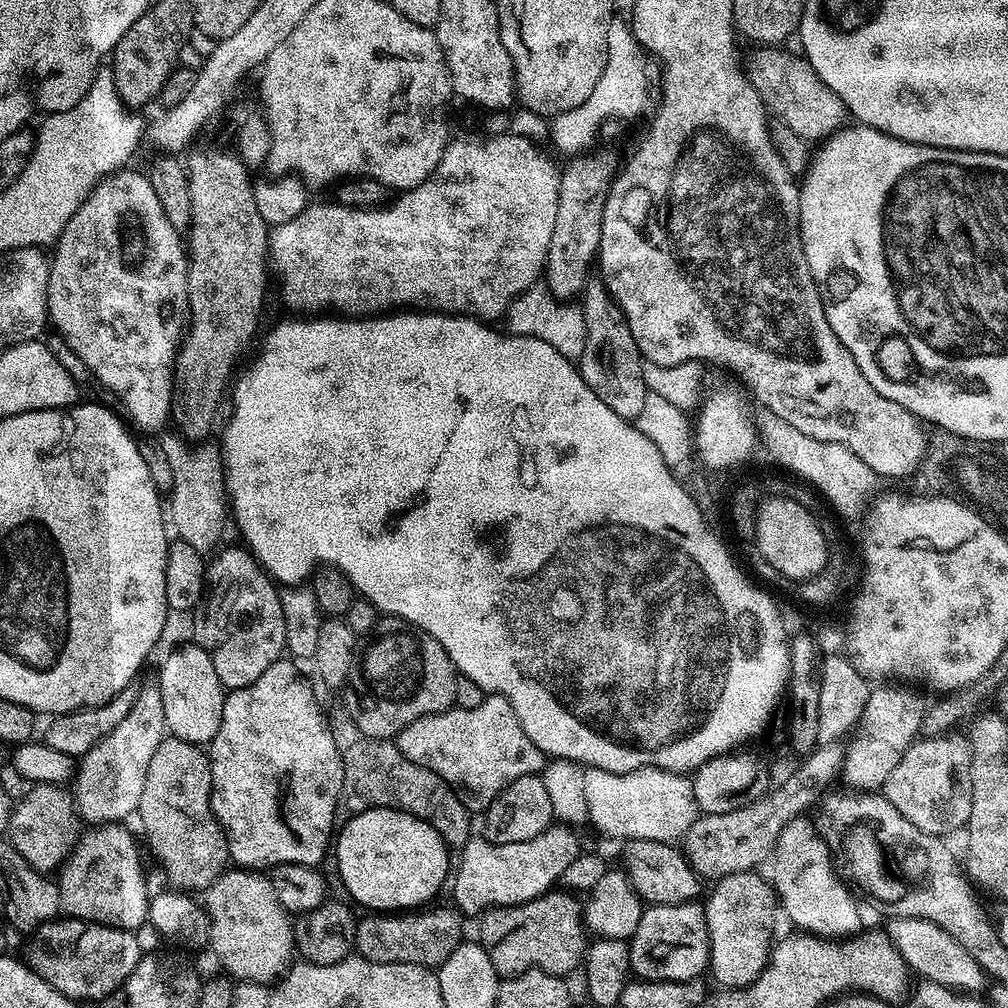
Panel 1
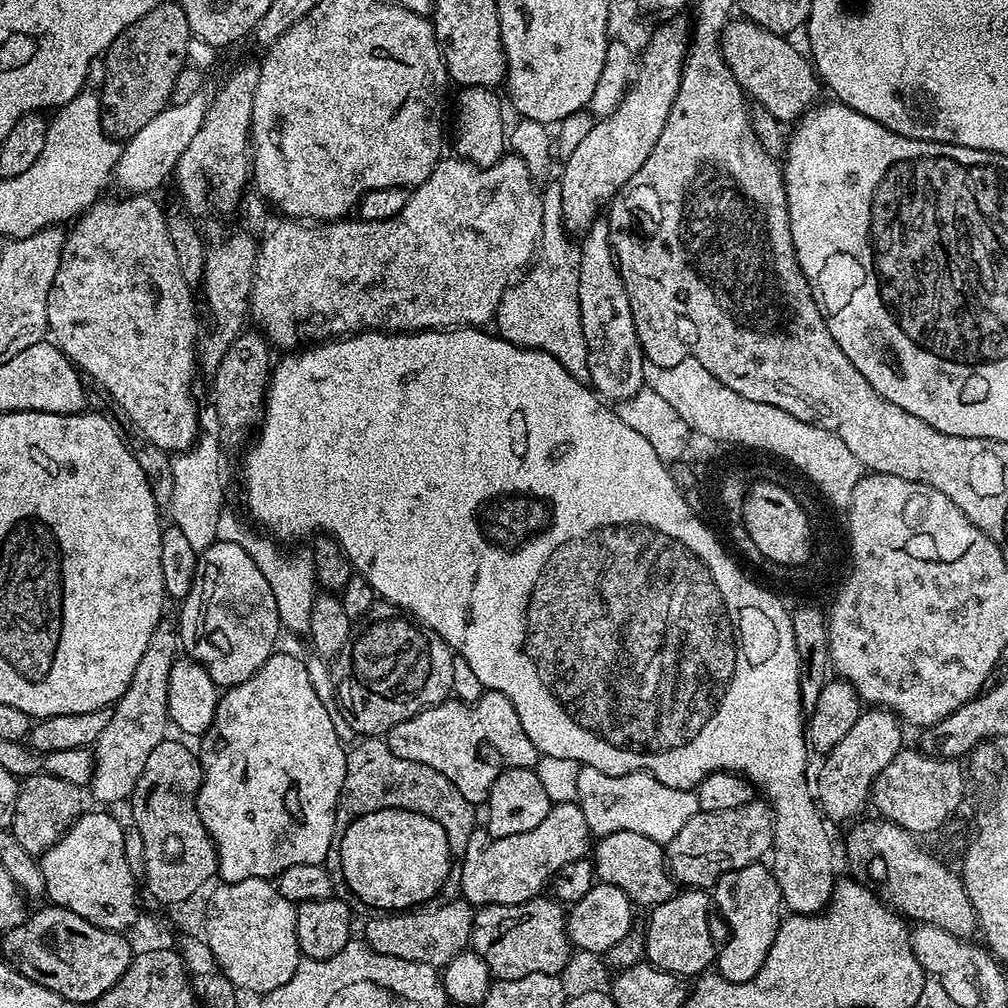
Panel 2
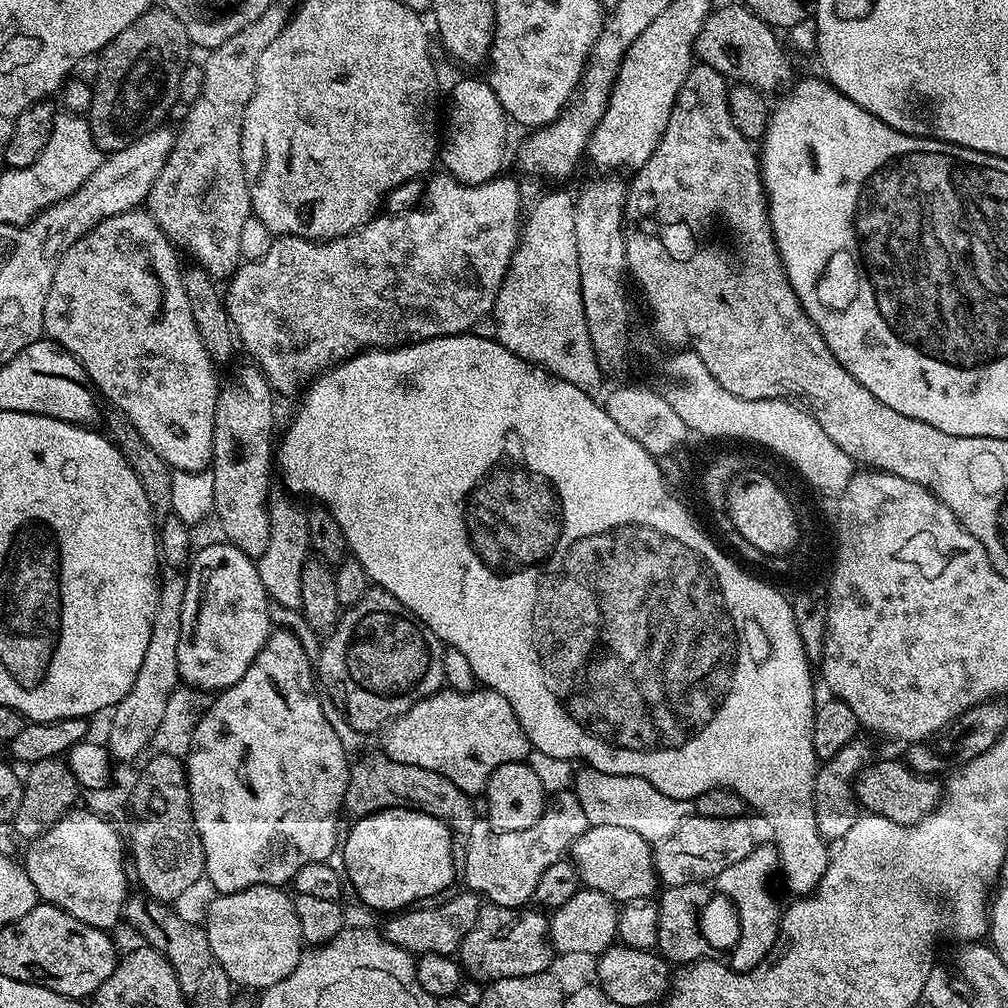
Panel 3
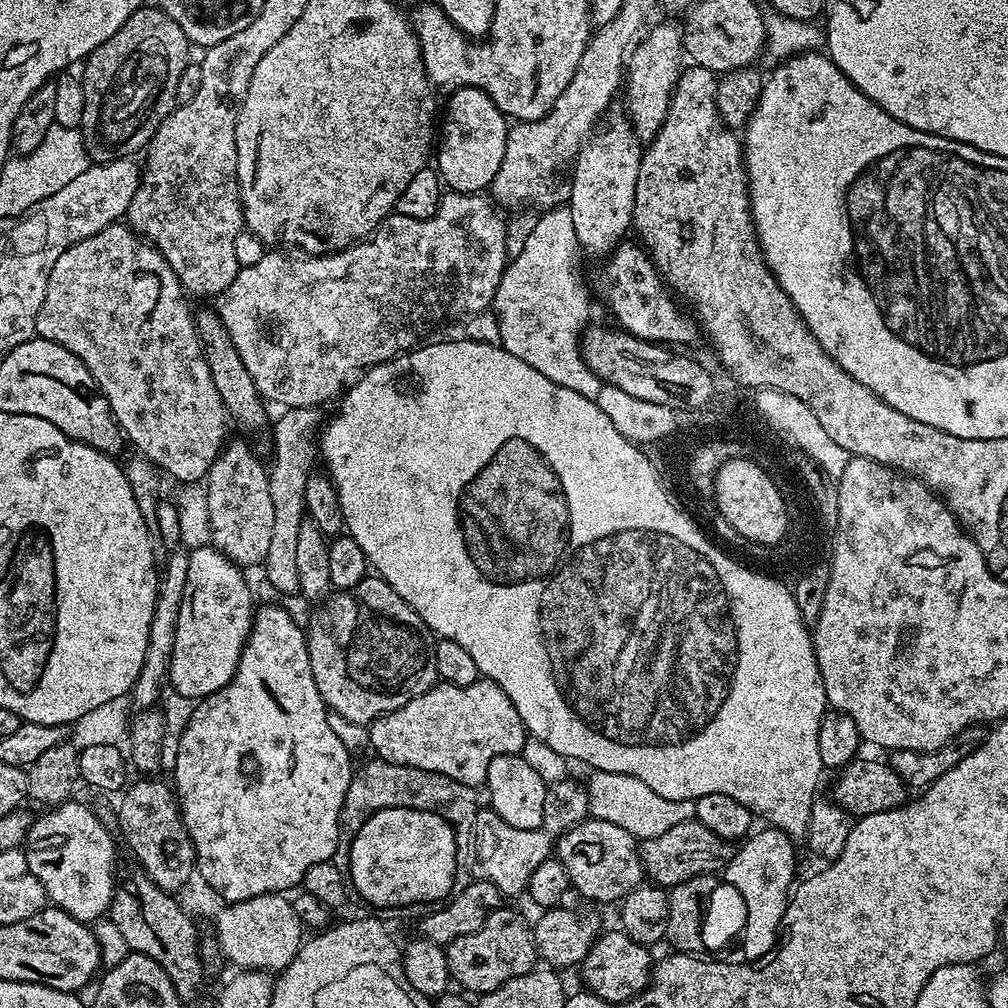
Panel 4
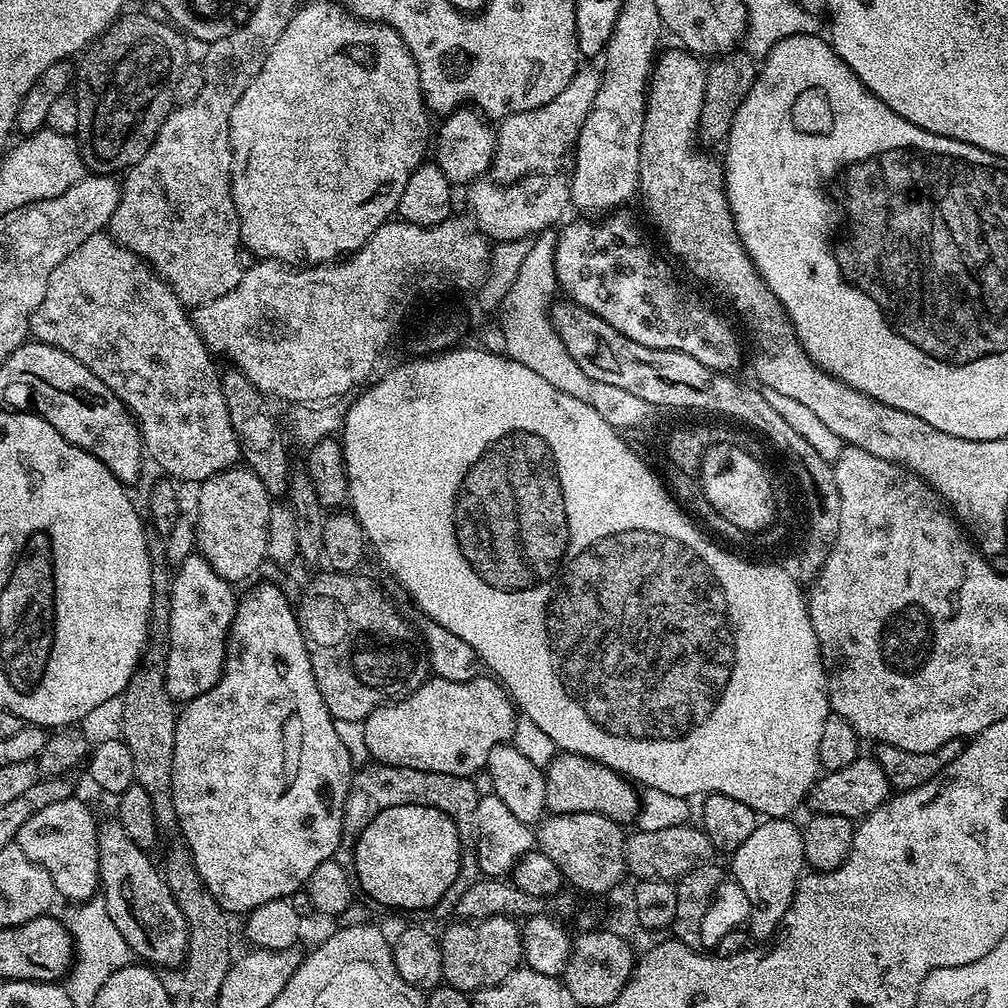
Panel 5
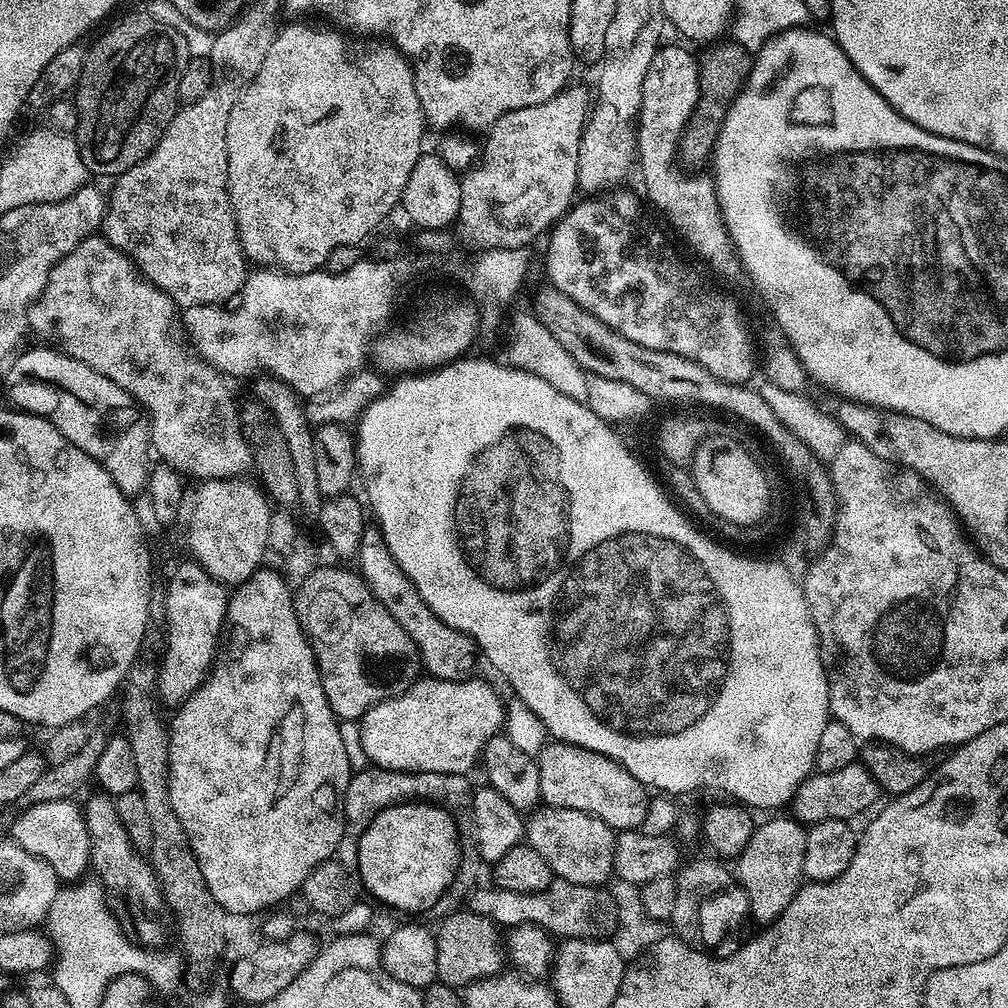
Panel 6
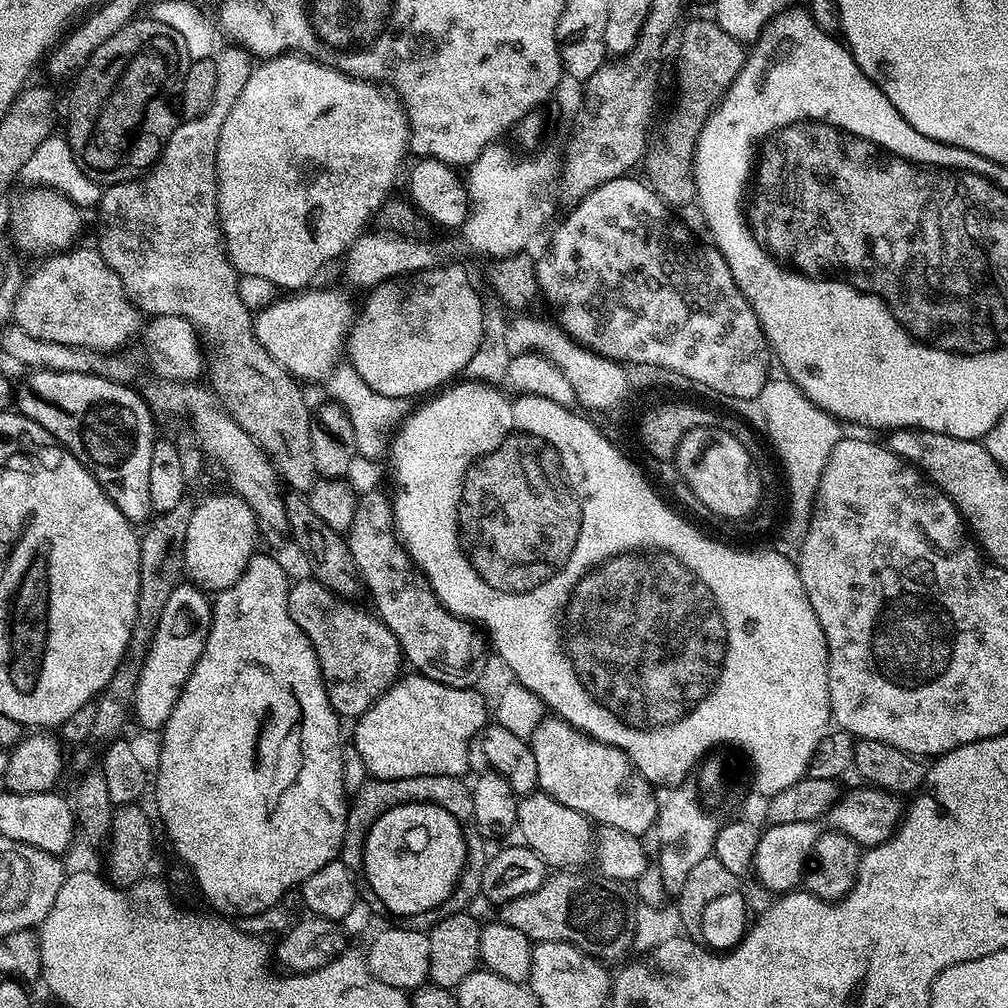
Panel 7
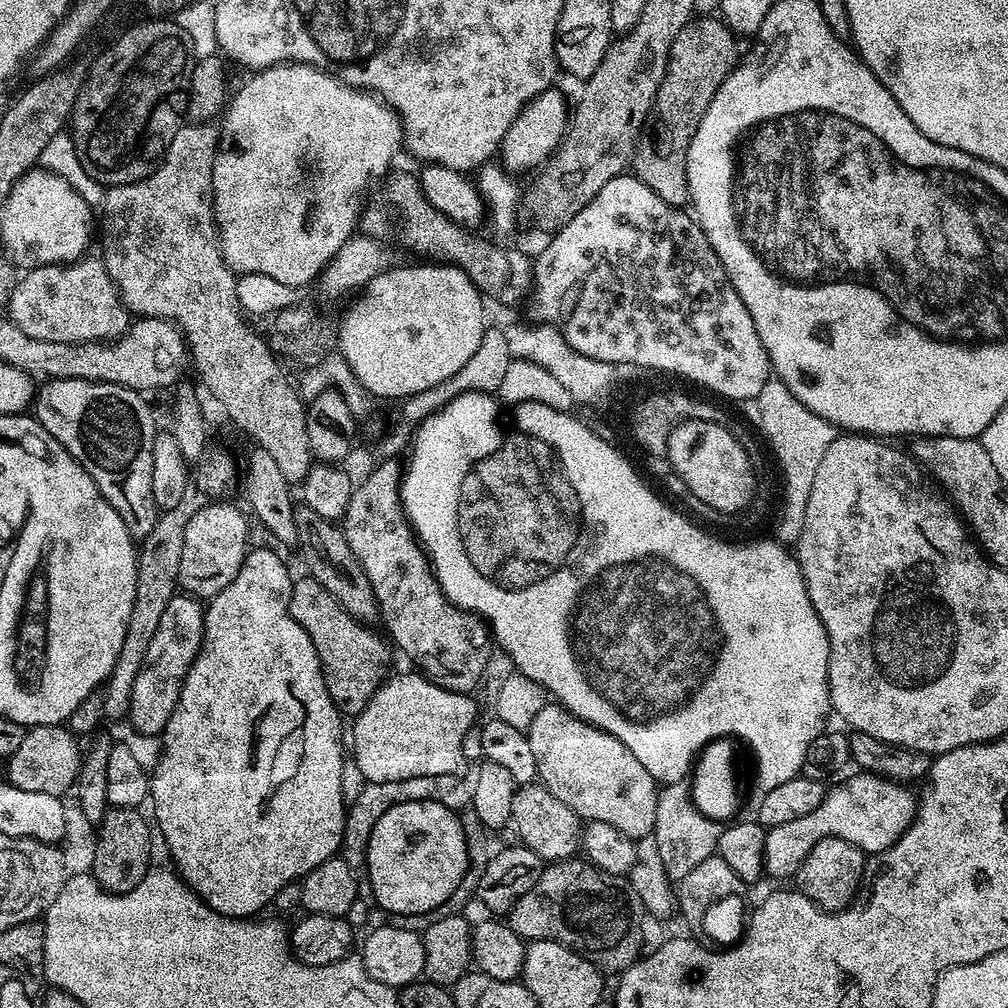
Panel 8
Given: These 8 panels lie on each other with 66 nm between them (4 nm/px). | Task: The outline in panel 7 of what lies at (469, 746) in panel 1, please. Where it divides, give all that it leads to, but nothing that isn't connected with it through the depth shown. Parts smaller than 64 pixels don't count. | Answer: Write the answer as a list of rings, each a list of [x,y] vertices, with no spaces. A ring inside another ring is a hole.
[[[401,675],[400,679],[390,686],[390,690],[379,696],[355,721],[354,743],[358,754],[362,754],[362,762],[366,762],[369,777],[378,780],[414,778],[426,774],[463,777],[468,768],[468,743],[472,739],[475,741],[489,723],[490,704],[476,693],[475,687],[455,688],[431,680],[429,676],[411,675]]]

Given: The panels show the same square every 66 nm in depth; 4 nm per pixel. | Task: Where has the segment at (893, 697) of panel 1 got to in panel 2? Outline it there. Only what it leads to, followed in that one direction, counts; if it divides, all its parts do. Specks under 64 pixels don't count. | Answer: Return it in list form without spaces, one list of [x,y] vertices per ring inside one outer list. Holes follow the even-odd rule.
[[[869,707],[861,711],[858,722],[854,722],[854,727],[846,733],[846,738],[842,738],[842,742],[838,742],[834,750],[826,753],[823,757],[824,765],[816,780],[814,776],[814,796],[821,813],[829,821],[855,821],[861,815],[859,812],[864,807],[869,807],[876,776],[882,774],[886,766],[890,766],[894,754],[901,750],[900,728],[902,729],[902,724],[895,712]]]

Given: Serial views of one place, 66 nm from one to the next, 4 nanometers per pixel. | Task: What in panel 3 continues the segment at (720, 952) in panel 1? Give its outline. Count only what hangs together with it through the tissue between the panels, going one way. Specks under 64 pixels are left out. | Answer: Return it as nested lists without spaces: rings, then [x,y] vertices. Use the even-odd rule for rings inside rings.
[[[760,842],[746,858],[742,858],[742,862],[734,862],[734,866],[729,866],[722,870],[722,874],[716,876],[715,891],[730,898],[730,902],[734,902],[738,910],[740,937],[736,945],[730,949],[730,967],[734,972],[754,970],[768,958],[773,946],[776,945],[782,915],[782,904],[776,901],[775,888],[779,871],[780,853],[777,852],[775,844]]]

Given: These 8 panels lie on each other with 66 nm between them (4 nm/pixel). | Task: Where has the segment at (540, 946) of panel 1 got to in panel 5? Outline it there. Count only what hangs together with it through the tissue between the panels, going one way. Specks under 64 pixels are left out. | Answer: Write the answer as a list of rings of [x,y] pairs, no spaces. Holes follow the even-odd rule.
[[[490,916],[475,922],[455,923],[449,923],[444,936],[439,937],[443,983],[472,994],[490,984],[502,982],[511,972],[521,967],[524,959],[524,938],[521,925],[515,919]]]

